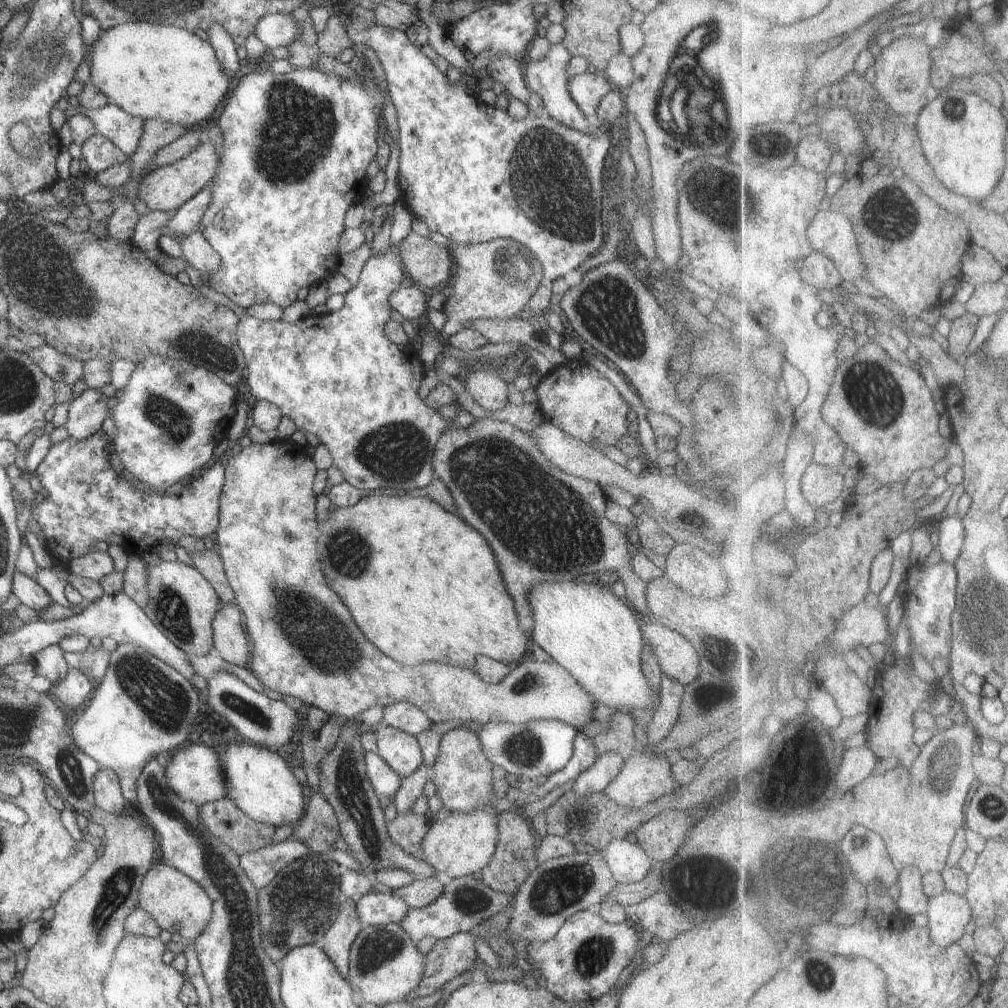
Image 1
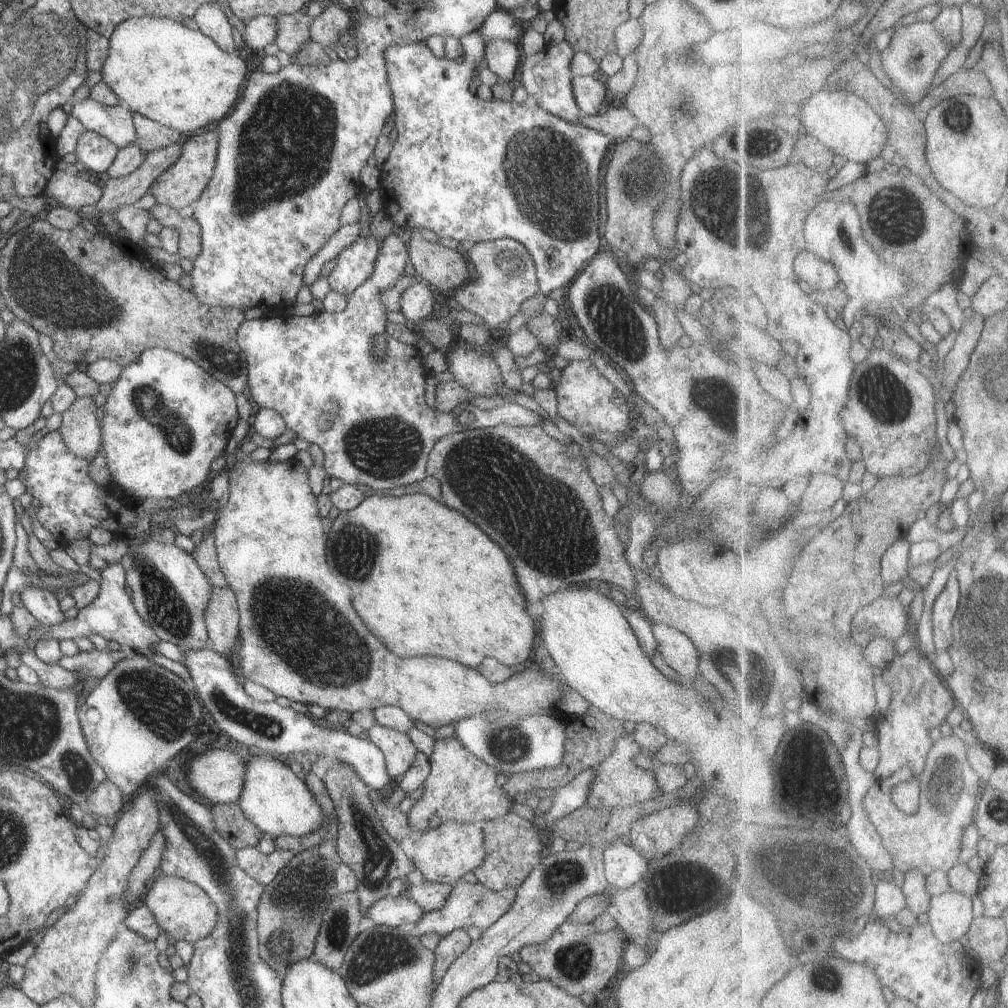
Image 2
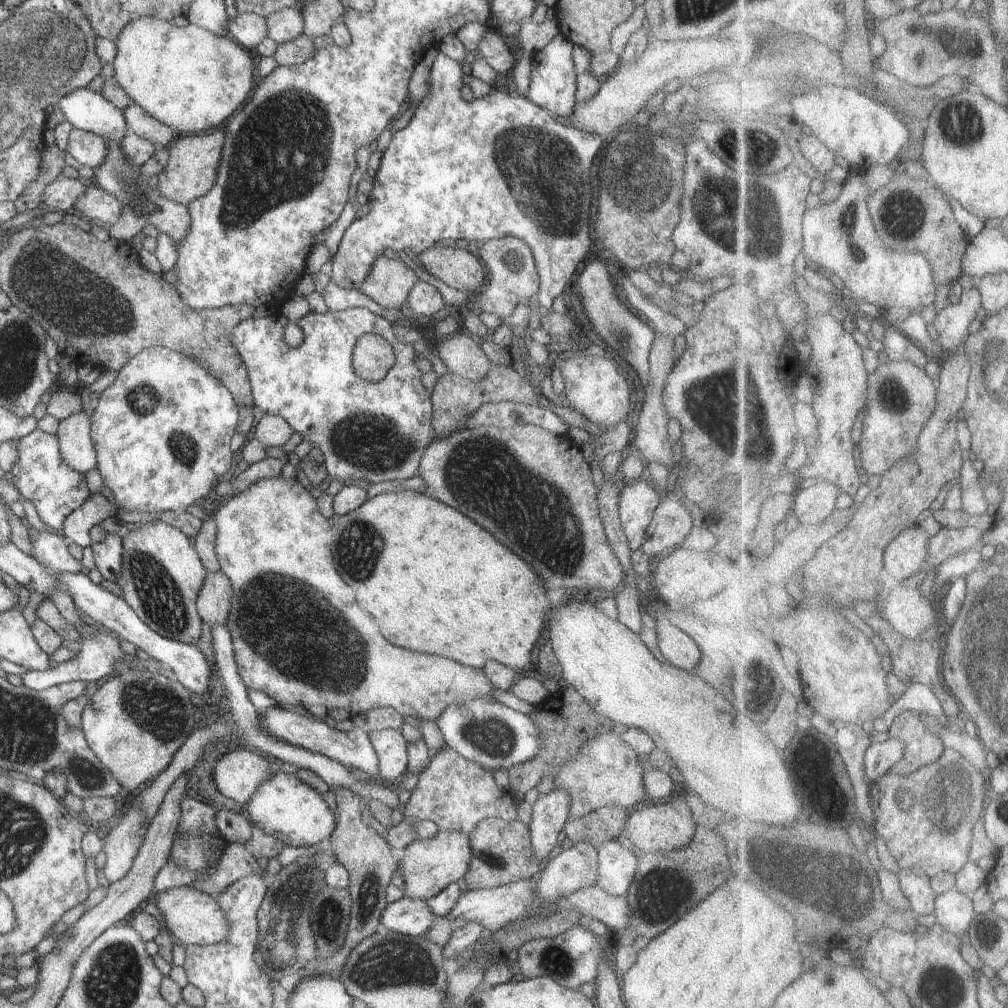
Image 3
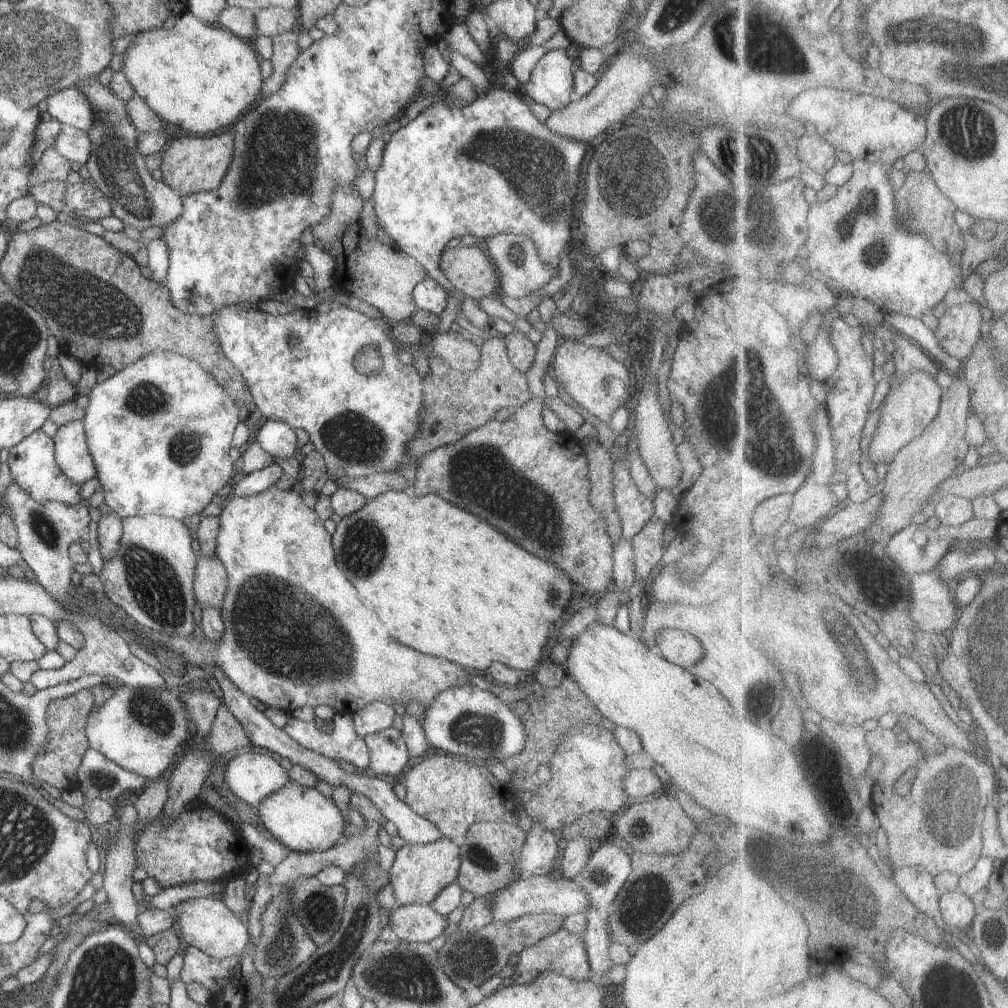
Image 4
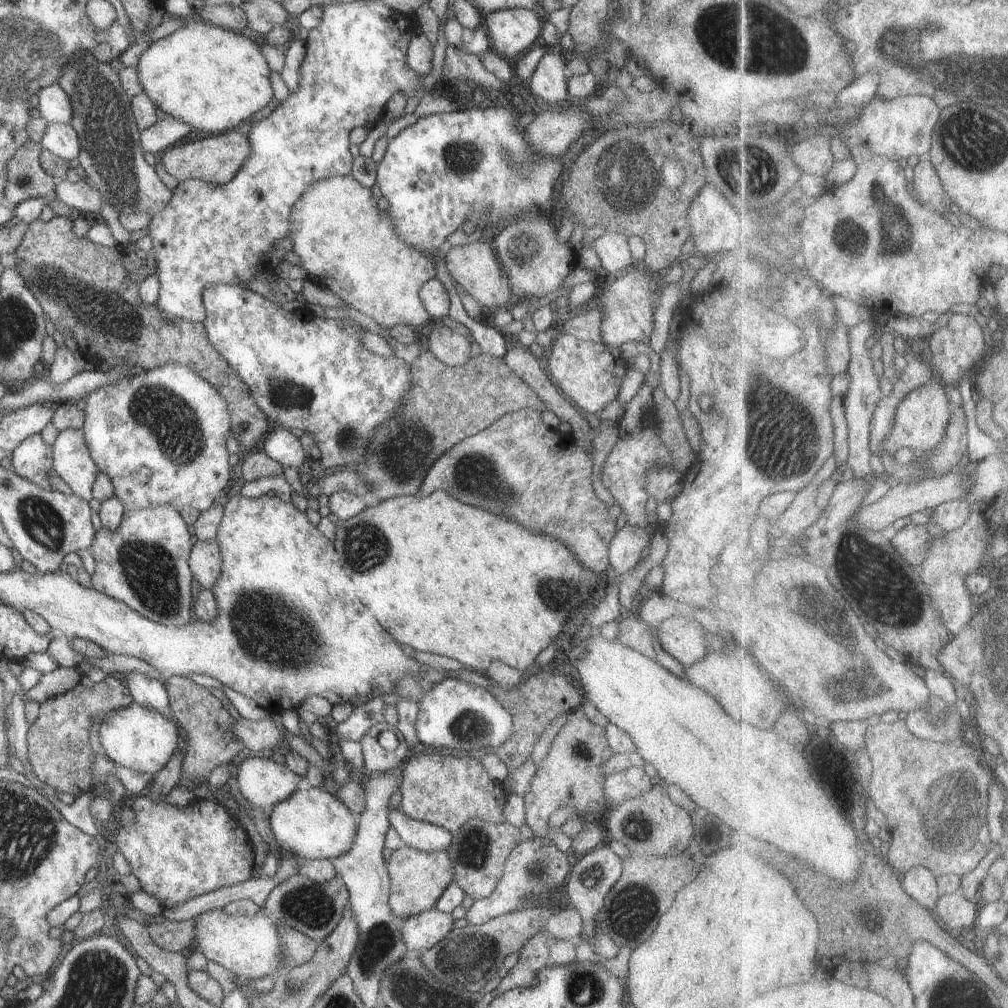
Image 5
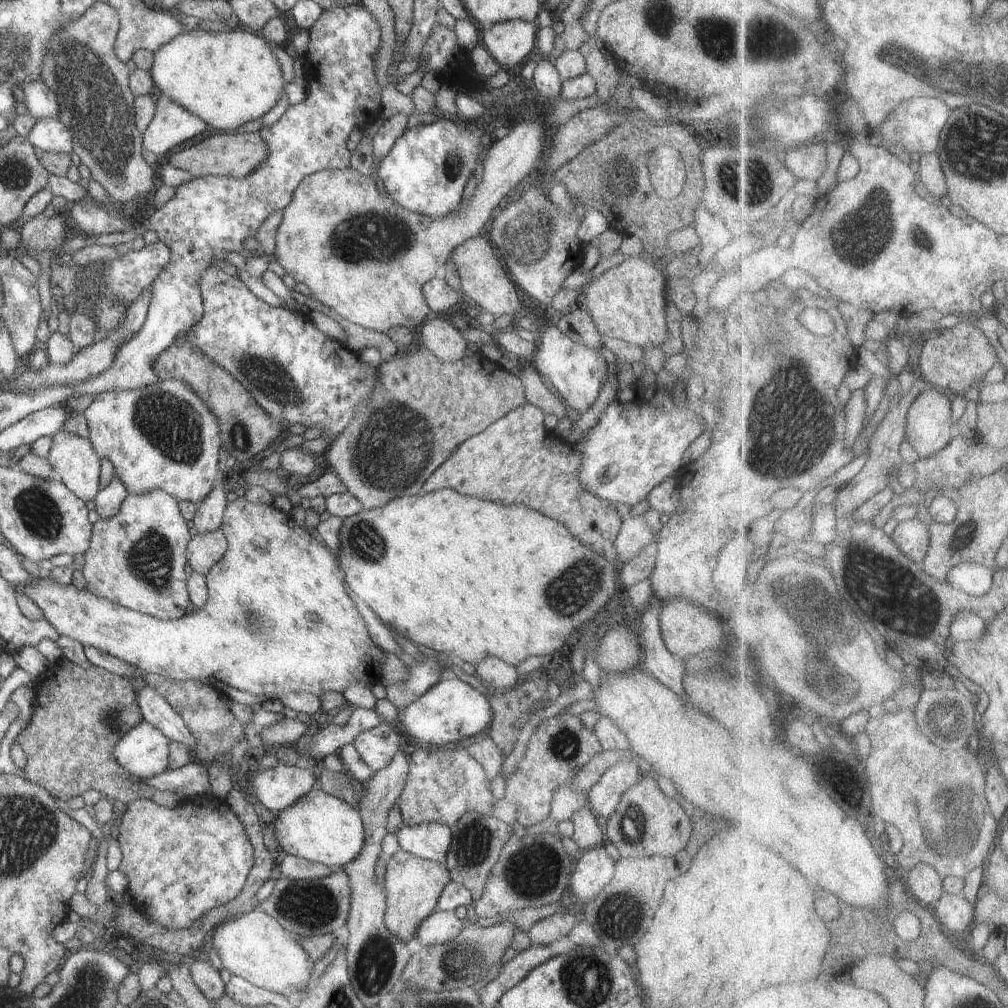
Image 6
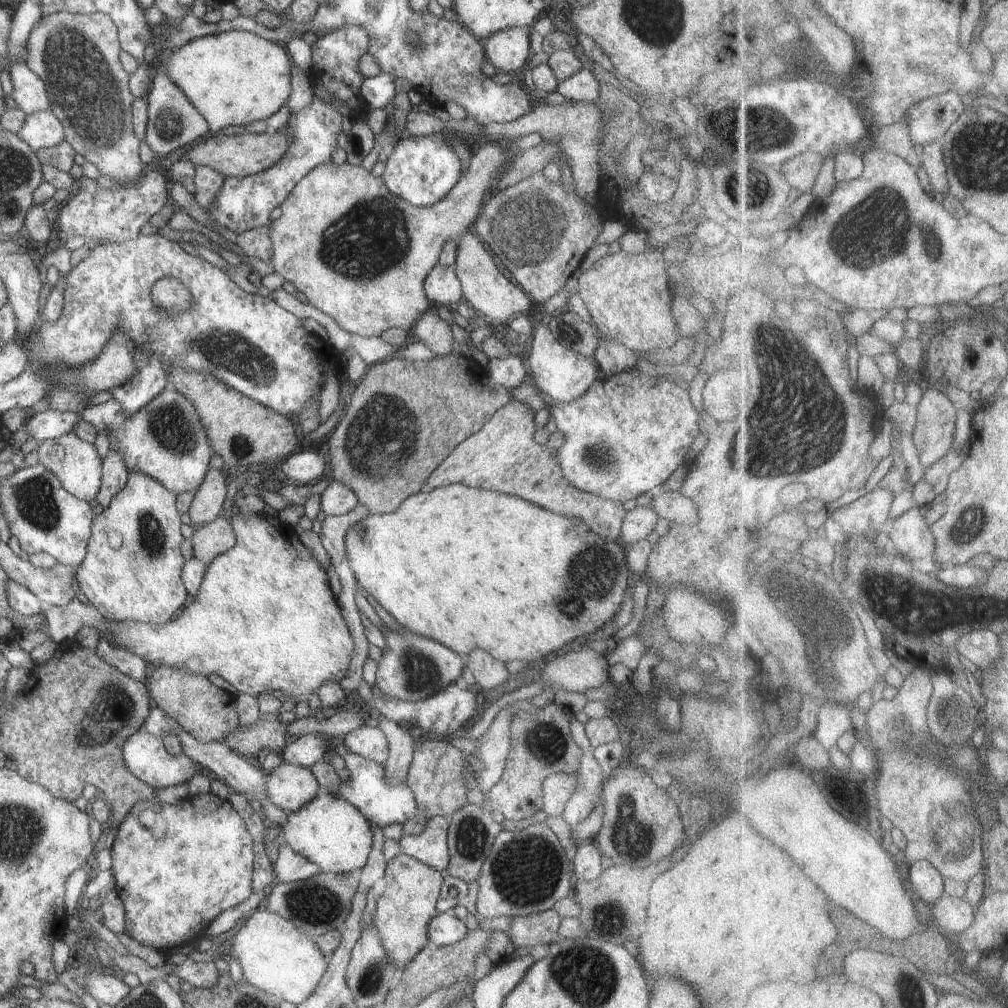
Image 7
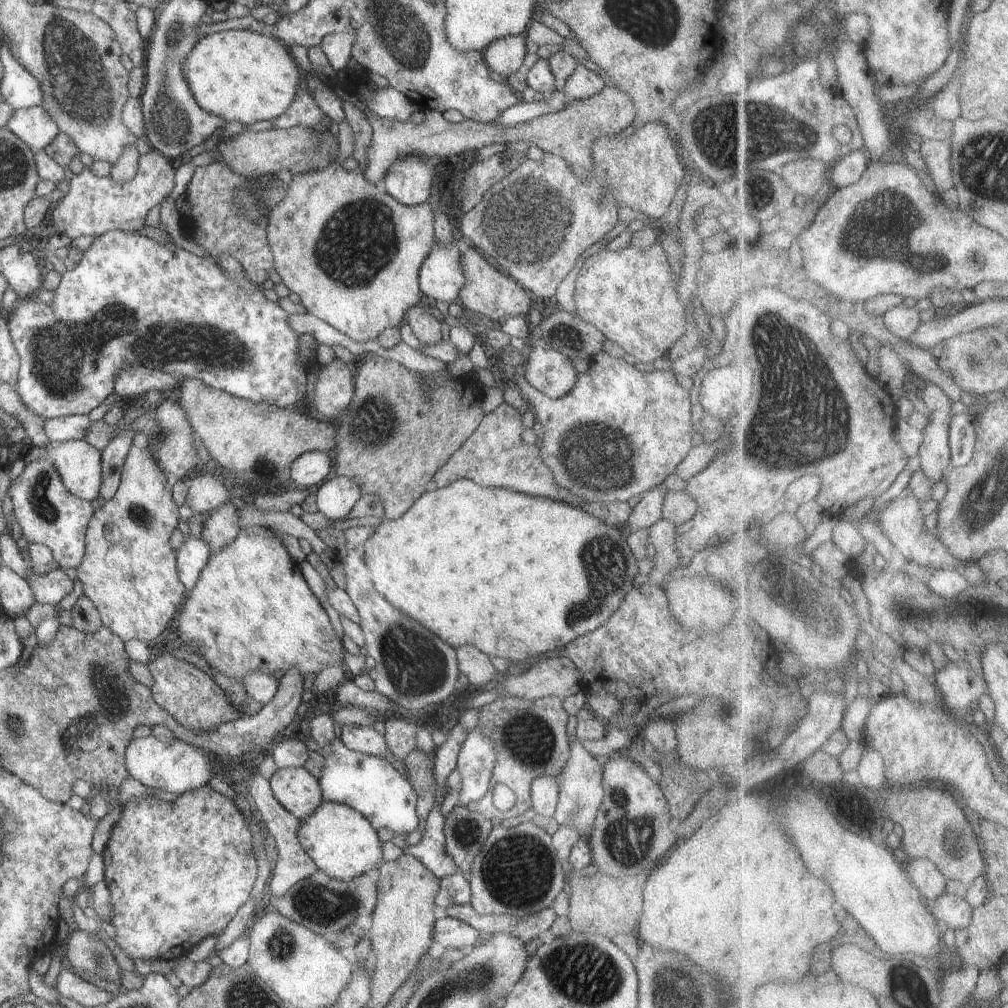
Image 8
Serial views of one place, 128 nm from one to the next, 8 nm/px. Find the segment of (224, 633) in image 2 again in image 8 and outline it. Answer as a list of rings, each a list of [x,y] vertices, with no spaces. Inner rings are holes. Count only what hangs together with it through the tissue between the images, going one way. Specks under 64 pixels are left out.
[[[231,501],[226,502],[206,515],[202,540],[208,542],[217,552],[222,550],[226,544],[233,542],[240,530],[237,508]]]

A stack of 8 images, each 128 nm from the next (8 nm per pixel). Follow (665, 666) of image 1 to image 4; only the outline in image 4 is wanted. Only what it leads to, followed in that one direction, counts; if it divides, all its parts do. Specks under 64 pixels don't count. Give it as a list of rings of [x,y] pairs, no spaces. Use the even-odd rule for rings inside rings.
[[[658,630],[655,638],[655,651],[665,661],[690,670],[699,660],[702,660],[704,648],[684,630]]]

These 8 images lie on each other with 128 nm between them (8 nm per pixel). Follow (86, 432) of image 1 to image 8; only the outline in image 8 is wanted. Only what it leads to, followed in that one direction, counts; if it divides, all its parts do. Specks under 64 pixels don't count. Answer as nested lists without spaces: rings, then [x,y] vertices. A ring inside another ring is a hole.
[[[86,440],[49,441],[42,448],[32,447],[26,456],[26,461],[32,462],[38,458],[50,460],[50,464],[58,470],[62,483],[74,497],[86,502],[98,499],[101,488],[101,452],[93,448]]]

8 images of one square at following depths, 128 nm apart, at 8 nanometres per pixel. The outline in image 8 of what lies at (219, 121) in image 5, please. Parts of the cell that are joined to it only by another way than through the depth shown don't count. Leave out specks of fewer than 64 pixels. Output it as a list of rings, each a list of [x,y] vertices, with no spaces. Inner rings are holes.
[[[241,29],[199,38],[184,58],[182,72],[200,108],[224,118],[226,123],[243,125],[279,118],[305,84],[288,47],[270,35]]]

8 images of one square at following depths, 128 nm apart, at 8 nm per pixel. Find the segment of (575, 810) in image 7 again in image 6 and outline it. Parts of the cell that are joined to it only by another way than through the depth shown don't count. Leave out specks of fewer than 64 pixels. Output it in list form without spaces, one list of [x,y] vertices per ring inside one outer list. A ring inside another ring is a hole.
[[[588,807],[573,814],[574,834],[572,839],[579,848],[593,849],[604,844],[605,832],[603,824],[599,822],[596,814]]]

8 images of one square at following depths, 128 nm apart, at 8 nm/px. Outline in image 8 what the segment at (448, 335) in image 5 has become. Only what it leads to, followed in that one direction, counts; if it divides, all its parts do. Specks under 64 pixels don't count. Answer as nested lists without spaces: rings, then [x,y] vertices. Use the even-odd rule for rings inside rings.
[[[422,303],[406,308],[404,322],[412,328],[414,335],[422,344],[436,345],[443,340],[441,323]]]

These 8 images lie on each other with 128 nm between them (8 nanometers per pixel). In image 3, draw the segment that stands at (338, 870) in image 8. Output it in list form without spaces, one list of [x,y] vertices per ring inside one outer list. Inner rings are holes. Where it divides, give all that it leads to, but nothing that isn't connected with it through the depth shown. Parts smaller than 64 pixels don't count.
[[[278,764],[244,805],[244,812],[254,827],[288,847],[319,845],[321,840],[331,836],[336,827],[333,813],[322,795],[305,785],[295,774],[281,771]]]

